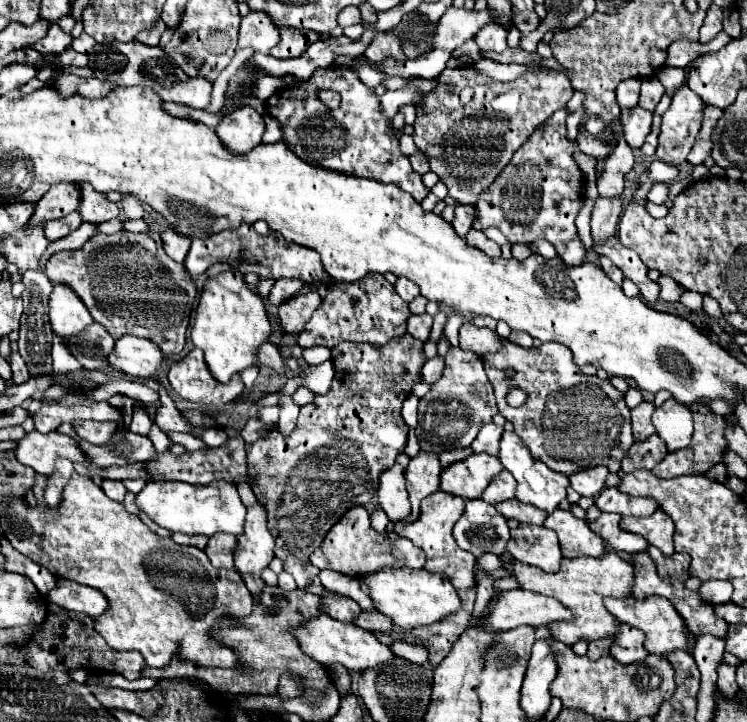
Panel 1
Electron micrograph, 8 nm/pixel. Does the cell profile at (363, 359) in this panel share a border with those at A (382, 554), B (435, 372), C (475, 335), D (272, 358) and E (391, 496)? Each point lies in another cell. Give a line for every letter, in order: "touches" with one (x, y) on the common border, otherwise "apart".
A: touches (330, 530)
B: touches (421, 368)
C: apart
D: apart
E: touches (379, 477)

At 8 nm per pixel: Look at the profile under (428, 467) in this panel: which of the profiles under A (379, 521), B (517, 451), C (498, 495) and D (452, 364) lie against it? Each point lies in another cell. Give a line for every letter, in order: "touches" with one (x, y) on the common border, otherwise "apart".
A: apart
B: apart
C: apart
D: touches (430, 451)

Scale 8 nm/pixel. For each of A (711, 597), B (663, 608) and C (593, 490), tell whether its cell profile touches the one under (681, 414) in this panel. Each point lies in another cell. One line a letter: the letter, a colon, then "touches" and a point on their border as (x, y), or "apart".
A: apart
B: apart
C: apart

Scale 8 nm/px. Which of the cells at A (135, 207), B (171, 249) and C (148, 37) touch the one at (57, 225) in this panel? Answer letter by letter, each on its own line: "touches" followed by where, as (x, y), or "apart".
A: apart
B: apart
C: apart

